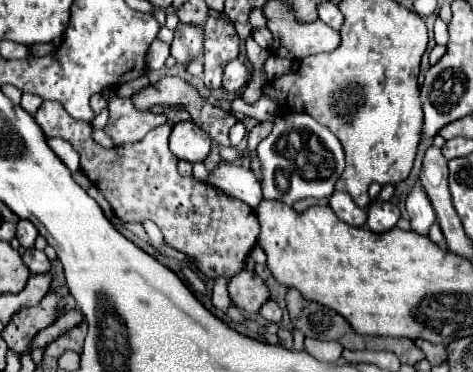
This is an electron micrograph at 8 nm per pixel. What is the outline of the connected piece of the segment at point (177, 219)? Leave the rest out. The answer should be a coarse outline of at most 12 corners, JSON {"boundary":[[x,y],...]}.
{"boundary":[[56,101],[62,137],[120,223],[154,221],[208,279],[242,271],[254,209],[178,173],[170,123],[106,149]]}

